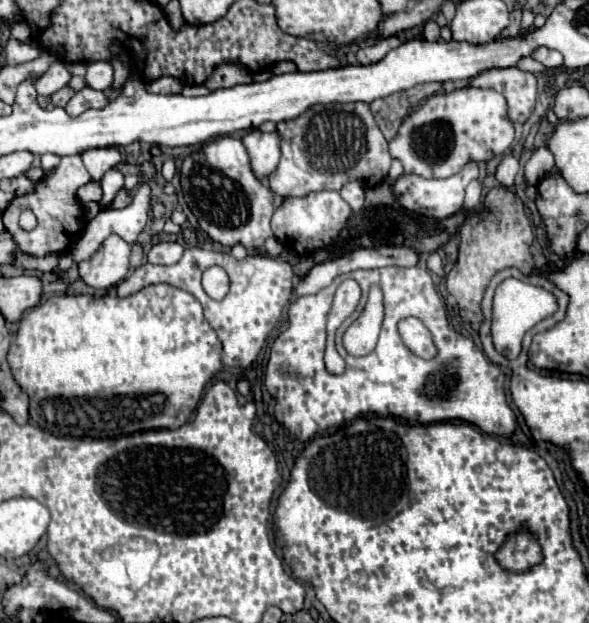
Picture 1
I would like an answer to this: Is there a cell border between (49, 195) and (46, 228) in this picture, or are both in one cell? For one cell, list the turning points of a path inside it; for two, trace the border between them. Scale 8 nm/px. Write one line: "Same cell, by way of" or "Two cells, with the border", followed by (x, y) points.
Same cell, by way of (43, 214)

